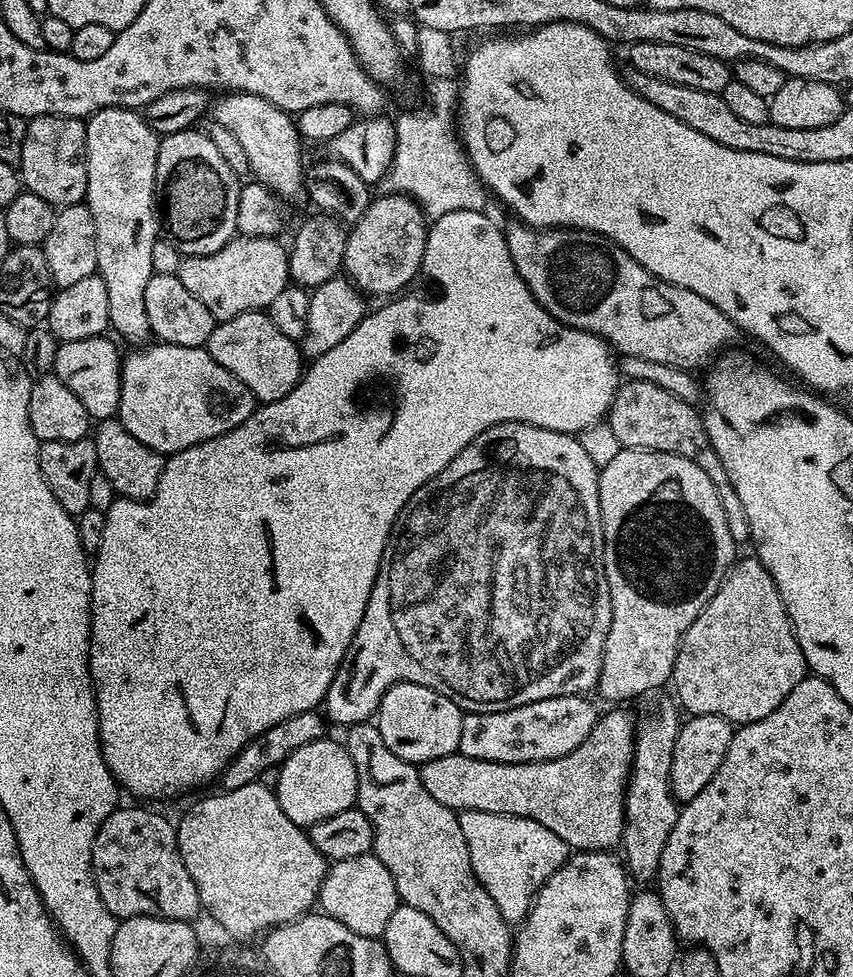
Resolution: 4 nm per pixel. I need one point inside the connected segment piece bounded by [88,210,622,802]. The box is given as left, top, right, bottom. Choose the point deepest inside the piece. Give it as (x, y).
(225, 603)

